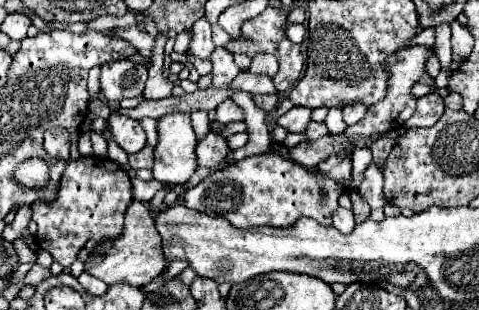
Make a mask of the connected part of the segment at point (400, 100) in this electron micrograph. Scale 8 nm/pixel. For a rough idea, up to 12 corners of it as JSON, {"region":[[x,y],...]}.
{"region":[[406,47],[390,57],[390,87],[348,137],[386,133],[412,117],[412,85],[434,47]]}

